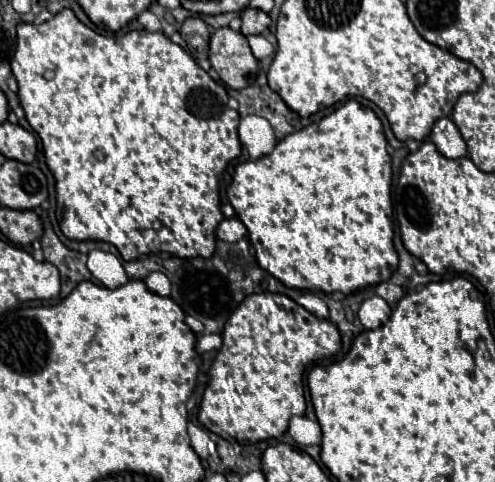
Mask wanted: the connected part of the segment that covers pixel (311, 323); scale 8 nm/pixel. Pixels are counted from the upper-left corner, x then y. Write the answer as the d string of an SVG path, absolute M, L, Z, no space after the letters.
M281 293L249 295L229 317L223 329L223 347L219 349L211 371L209 383L199 407L199 423L211 433L227 441L265 441L281 437L293 415L305 415L305 389L303 371L307 365L333 357L341 349L341 333L329 319L319 319L305 307Z

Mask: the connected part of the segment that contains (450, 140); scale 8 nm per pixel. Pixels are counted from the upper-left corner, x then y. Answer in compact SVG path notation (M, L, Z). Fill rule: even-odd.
M441 117L433 125L431 141L449 159L459 159L459 157L467 155L467 145L465 145L465 141L463 141L463 137L451 117Z

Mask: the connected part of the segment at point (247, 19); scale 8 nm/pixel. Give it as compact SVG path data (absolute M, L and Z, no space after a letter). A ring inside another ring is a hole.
M247 7L247 9L241 13L241 21L243 21L241 33L245 33L247 37L249 37L249 35L263 33L263 31L269 27L269 23L271 23L271 19L269 19L269 15L267 15L265 11L251 9L251 7Z

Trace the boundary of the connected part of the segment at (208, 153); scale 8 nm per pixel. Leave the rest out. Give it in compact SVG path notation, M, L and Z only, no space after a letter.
M63 9L51 21L41 25L19 23L17 25L17 51L11 61L13 75L19 83L19 99L25 109L25 117L33 131L41 137L47 165L55 177L56 203L59 207L60 228L69 239L101 239L117 247L125 261L137 259L139 253L159 253L167 251L177 257L211 257L215 251L215 229L223 219L219 207L219 173L227 167L231 159L241 155L241 143L237 137L239 113L229 109L227 91L223 85L215 83L195 61L193 57L173 43L163 33L151 33L147 29L129 31L121 37L105 37L83 25L71 9Z

